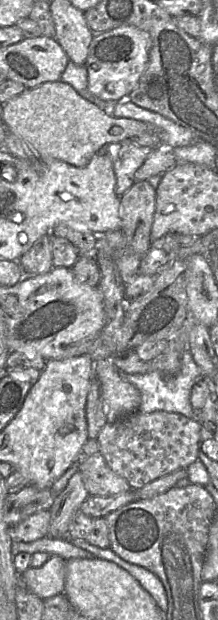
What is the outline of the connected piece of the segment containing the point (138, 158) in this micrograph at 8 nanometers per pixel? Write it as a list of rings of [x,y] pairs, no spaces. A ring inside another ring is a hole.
[[[130,139],[105,146],[101,151],[111,158],[116,177],[116,194],[124,195],[134,184],[135,172],[153,152],[150,147],[135,144]]]

